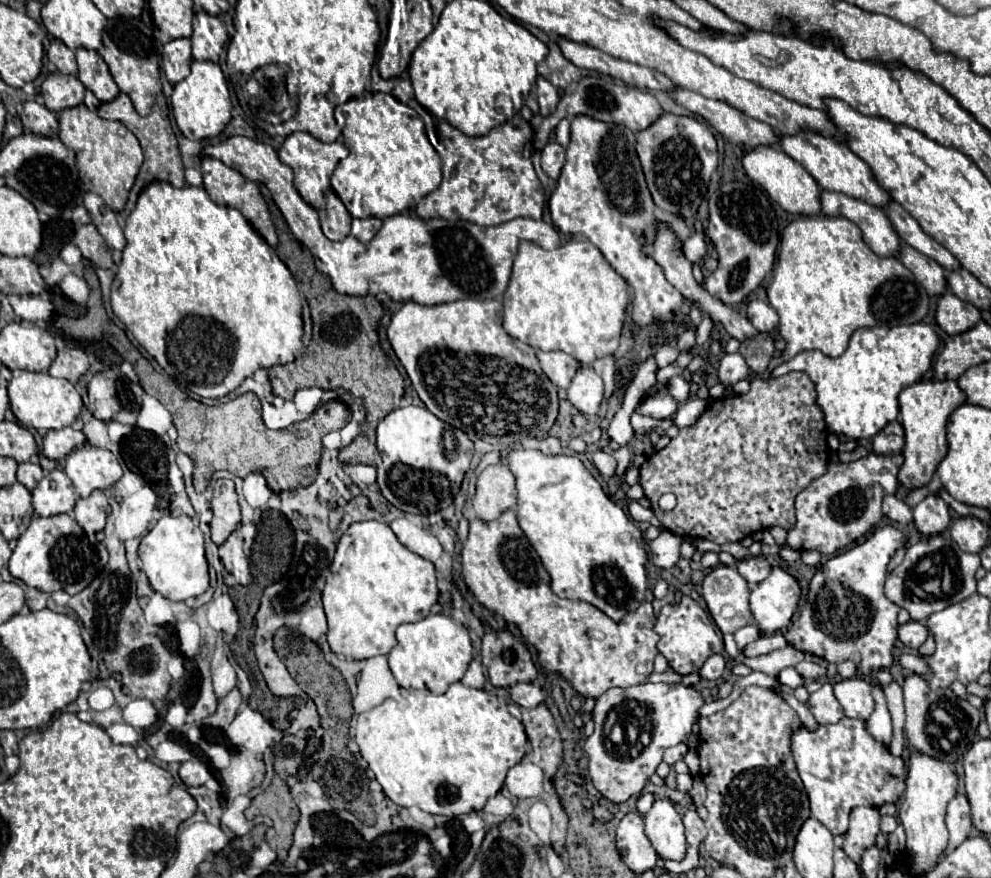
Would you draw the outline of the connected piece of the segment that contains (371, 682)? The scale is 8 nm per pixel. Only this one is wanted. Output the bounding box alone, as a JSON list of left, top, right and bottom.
[353,655,527,817]

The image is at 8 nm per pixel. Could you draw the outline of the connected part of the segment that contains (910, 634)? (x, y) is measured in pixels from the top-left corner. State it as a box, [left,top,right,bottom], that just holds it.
[897,621,929,649]

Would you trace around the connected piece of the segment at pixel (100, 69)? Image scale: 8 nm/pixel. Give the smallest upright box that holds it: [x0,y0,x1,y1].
[77,49,119,101]

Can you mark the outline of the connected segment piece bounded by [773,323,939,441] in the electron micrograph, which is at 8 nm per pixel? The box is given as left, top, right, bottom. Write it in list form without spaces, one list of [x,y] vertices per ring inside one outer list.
[[[927,323],[857,329],[851,335],[849,347],[841,357],[829,357],[821,351],[801,351],[793,359],[781,363],[773,375],[803,371],[811,377],[817,391],[817,403],[825,415],[829,431],[847,439],[871,439],[889,421],[899,415],[897,395],[907,385],[919,381],[931,367],[933,353],[939,347],[937,333]]]

